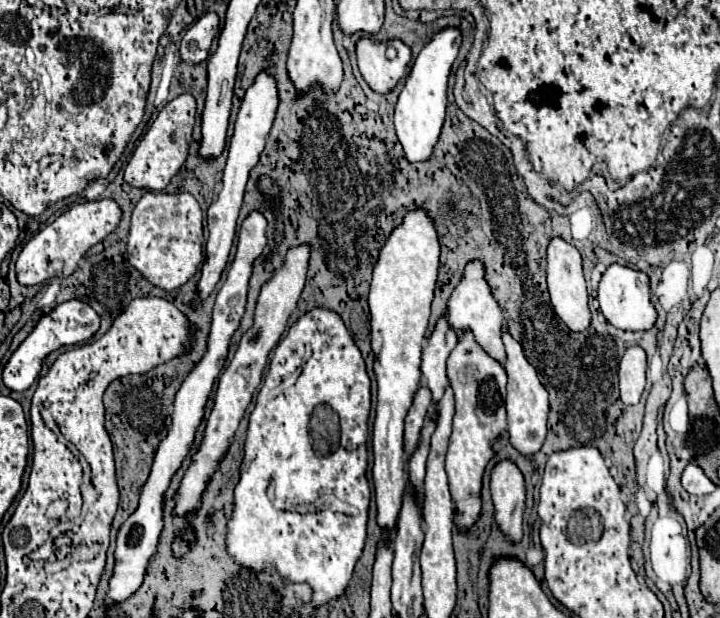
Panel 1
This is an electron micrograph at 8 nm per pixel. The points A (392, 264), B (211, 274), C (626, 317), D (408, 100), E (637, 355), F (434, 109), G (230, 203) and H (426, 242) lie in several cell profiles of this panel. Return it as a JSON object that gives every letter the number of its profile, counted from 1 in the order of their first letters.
{"A":1,"B":2,"C":3,"D":4,"E":5,"F":4,"G":2,"H":1}

